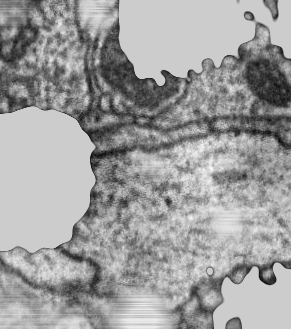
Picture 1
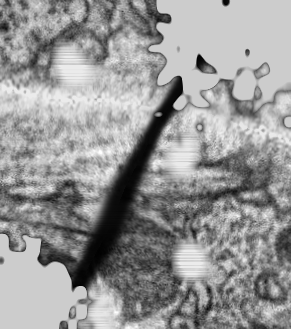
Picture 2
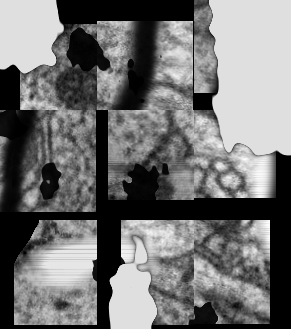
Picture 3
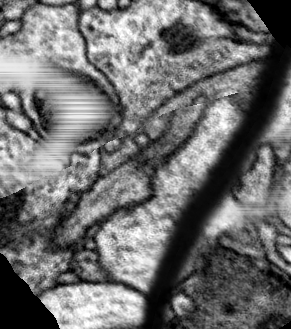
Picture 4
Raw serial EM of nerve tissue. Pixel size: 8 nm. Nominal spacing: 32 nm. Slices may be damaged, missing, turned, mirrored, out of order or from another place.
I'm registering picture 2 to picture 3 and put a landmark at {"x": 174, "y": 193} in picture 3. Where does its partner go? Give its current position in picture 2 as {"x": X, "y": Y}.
{"x": 286, "y": 171}

